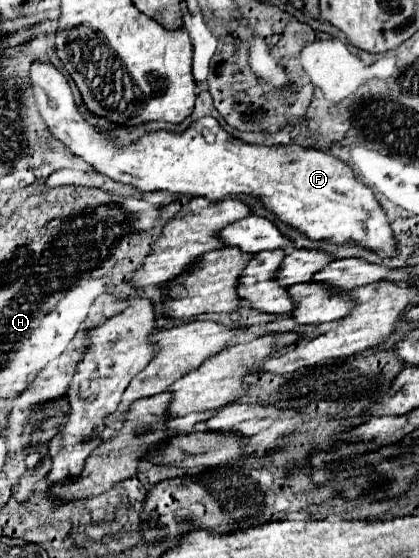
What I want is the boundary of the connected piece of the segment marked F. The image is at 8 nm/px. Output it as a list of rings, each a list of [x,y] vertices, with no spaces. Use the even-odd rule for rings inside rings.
[[[32,63],[30,71],[32,87],[34,87],[34,99],[40,109],[40,115],[44,117],[48,129],[56,139],[60,139],[74,155],[82,157],[86,163],[90,163],[98,173],[126,183],[134,185],[142,191],[172,191],[180,195],[196,195],[196,197],[206,197],[210,201],[220,201],[228,195],[252,195],[256,197],[268,211],[278,215],[278,219],[300,233],[304,233],[312,241],[332,241],[336,245],[346,245],[354,243],[364,249],[370,249],[378,253],[380,257],[394,257],[398,251],[398,243],[394,239],[394,231],[390,227],[390,221],[374,197],[372,189],[366,187],[352,167],[340,159],[336,159],[330,153],[316,151],[316,149],[304,149],[298,145],[274,145],[274,147],[258,147],[258,145],[248,145],[240,139],[234,139],[228,135],[214,117],[202,117],[196,119],[190,129],[184,133],[168,133],[168,131],[158,131],[146,135],[142,141],[122,147],[110,139],[108,133],[100,133],[92,129],[84,117],[80,115],[78,107],[74,105],[74,97],[70,91],[68,81],[64,75],[52,67],[50,63]]]

